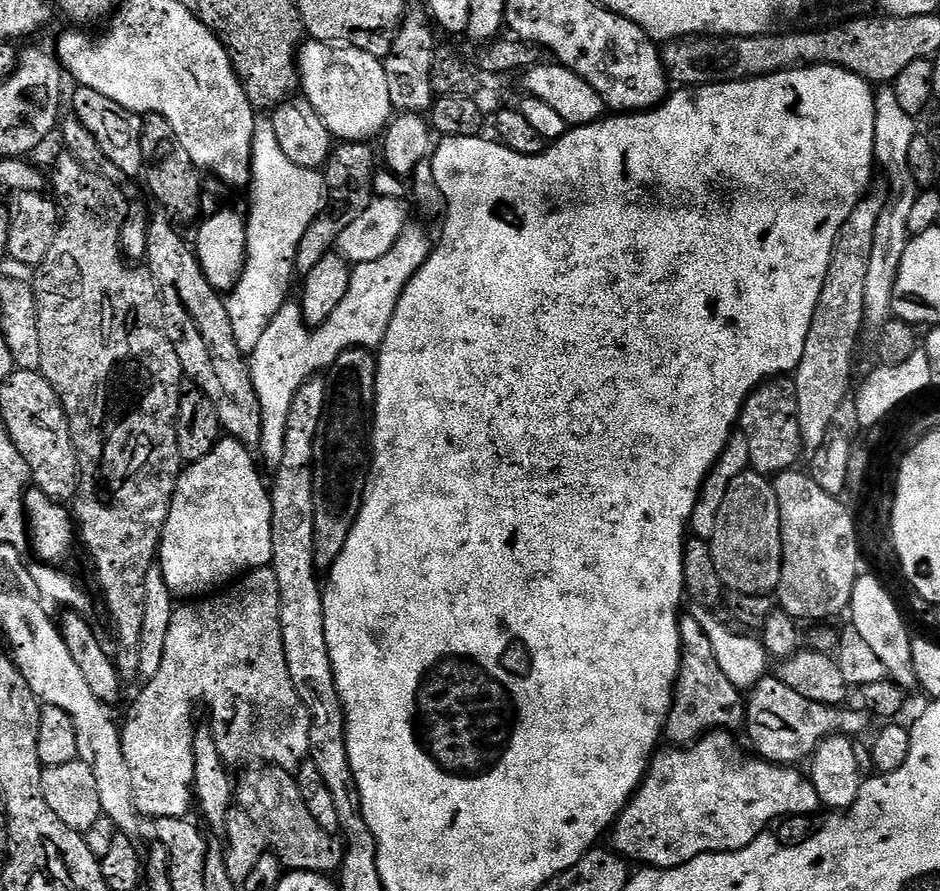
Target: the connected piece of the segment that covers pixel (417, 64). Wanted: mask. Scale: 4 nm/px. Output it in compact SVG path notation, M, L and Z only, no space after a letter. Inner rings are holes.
M409 11L400 24L398 34L392 43L392 53L383 57L386 83L390 89L390 102L397 113L427 113L432 107L432 67L438 47L437 33L427 11Z

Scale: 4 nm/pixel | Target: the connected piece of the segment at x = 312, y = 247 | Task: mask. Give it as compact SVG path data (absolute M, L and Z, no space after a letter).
M340 142L328 156L326 171L323 173L326 189L326 207L306 230L298 246L296 269L301 277L310 274L322 258L326 258L335 249L338 238L370 206L374 198L374 177L378 171L376 160L372 157L369 145L364 142Z

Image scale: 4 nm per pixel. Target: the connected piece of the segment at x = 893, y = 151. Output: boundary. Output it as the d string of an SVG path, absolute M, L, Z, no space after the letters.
M880 86L874 92L874 154L875 167L882 171L883 179L888 181L890 199L888 210L877 219L874 231L874 246L871 247L870 266L867 267L865 290L864 323L872 330L878 330L892 316L892 295L894 282L898 282L898 266L902 266L902 254L906 254L906 246L910 239L908 219L910 210L914 210L914 202L918 195L918 186L914 182L914 174L910 174L910 142L918 134L917 117L906 114L894 98L891 86Z

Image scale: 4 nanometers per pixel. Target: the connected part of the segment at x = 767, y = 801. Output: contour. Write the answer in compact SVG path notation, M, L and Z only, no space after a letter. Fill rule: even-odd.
M717 730L703 736L701 740L695 741L687 746L668 746L668 749L657 751L653 755L647 772L640 782L639 788L629 800L627 806L621 810L620 816L610 829L610 837L612 836L611 847L619 852L621 856L629 861L635 862L637 865L647 866L649 868L677 868L683 864L688 864L694 858L704 856L707 852L737 852L746 846L750 846L750 842L754 842L757 838L765 835L767 824L775 825L784 819L785 816L812 816L816 811L821 811L822 805L818 796L818 790L814 790L811 779L807 775L804 776L792 766L781 766L779 764L769 764L763 758L757 758L755 755L749 754L744 756L742 749L736 745L736 740L731 731Z

